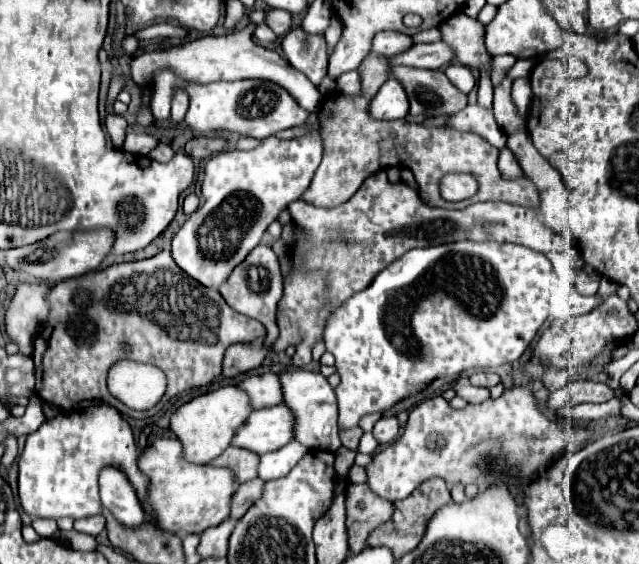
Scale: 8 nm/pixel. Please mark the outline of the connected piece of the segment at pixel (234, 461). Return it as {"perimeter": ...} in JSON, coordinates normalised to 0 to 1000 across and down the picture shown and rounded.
{"perimeter":[[[358,793],[352,796],[343,810],[336,810],[327,824],[340,828],[355,828],[368,842],[368,856],[377,860],[383,853],[393,853],[402,846],[402,824],[405,824],[405,807],[393,803],[387,796],[374,793]]]}

